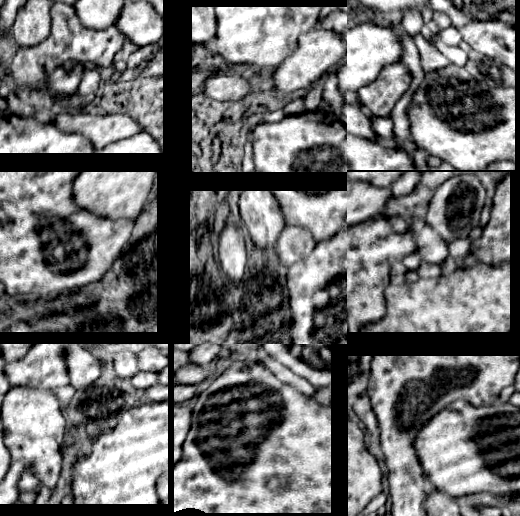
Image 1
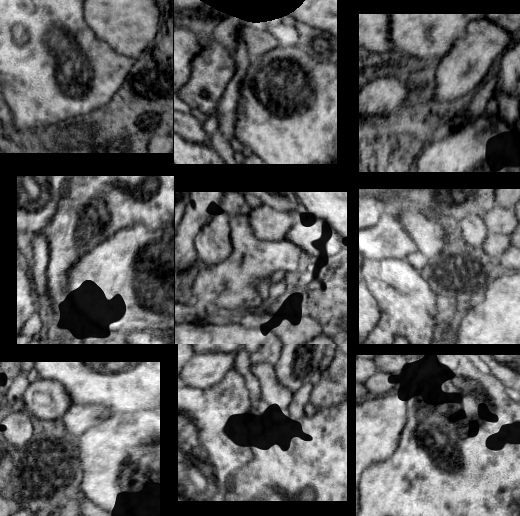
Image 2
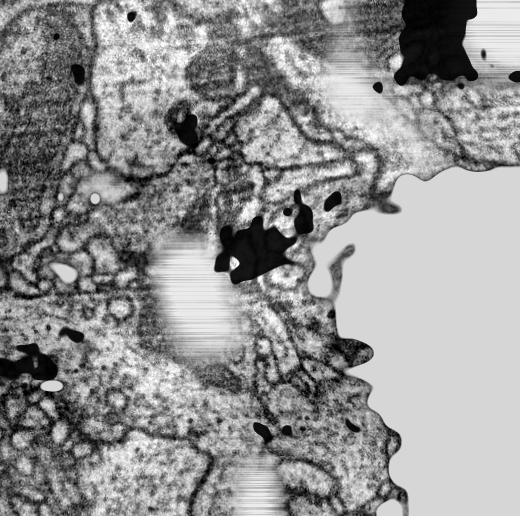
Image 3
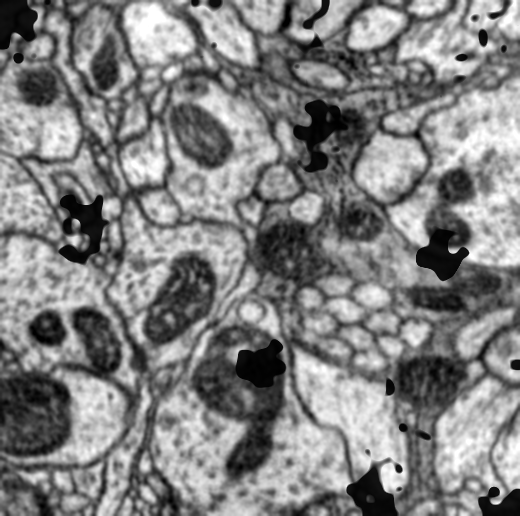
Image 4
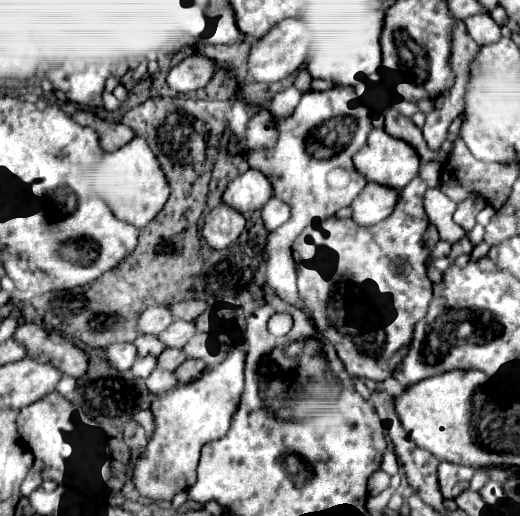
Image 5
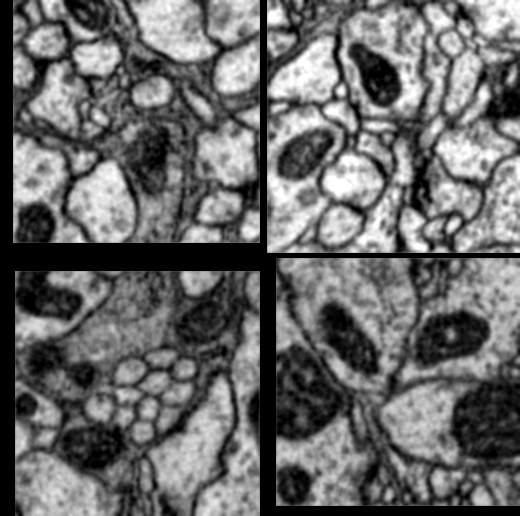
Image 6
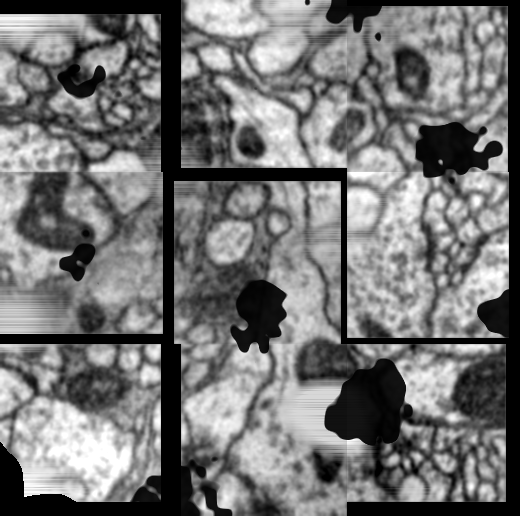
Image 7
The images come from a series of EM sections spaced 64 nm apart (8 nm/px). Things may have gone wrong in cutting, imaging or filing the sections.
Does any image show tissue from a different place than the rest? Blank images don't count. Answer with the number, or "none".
3

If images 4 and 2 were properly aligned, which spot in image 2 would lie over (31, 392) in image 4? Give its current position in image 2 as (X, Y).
(164, 250)

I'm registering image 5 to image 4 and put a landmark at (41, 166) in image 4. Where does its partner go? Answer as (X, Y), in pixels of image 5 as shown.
(507, 161)

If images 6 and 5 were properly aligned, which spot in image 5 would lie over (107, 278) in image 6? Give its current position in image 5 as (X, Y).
(125, 230)

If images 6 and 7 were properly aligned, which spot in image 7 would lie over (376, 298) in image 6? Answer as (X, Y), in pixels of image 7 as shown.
(391, 278)

